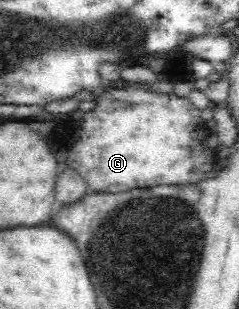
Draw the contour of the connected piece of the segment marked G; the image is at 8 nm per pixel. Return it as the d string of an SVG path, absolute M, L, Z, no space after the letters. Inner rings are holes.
M125 82L122 88L108 86L96 95L95 109L83 114L79 139L67 155L66 165L85 180L89 192L119 193L133 188L158 185L193 185L213 177L216 153L207 145L210 133L201 120L201 110L189 98L145 89L144 85Z

